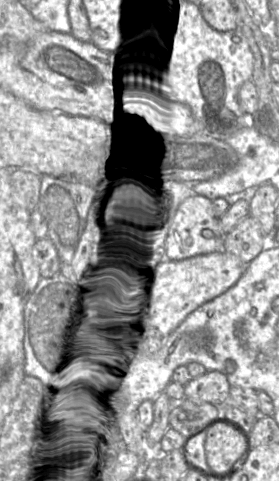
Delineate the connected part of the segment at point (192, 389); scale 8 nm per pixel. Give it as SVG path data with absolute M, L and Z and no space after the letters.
M206 371L184 385L185 399L208 402L222 407L229 401L230 384L219 371Z

